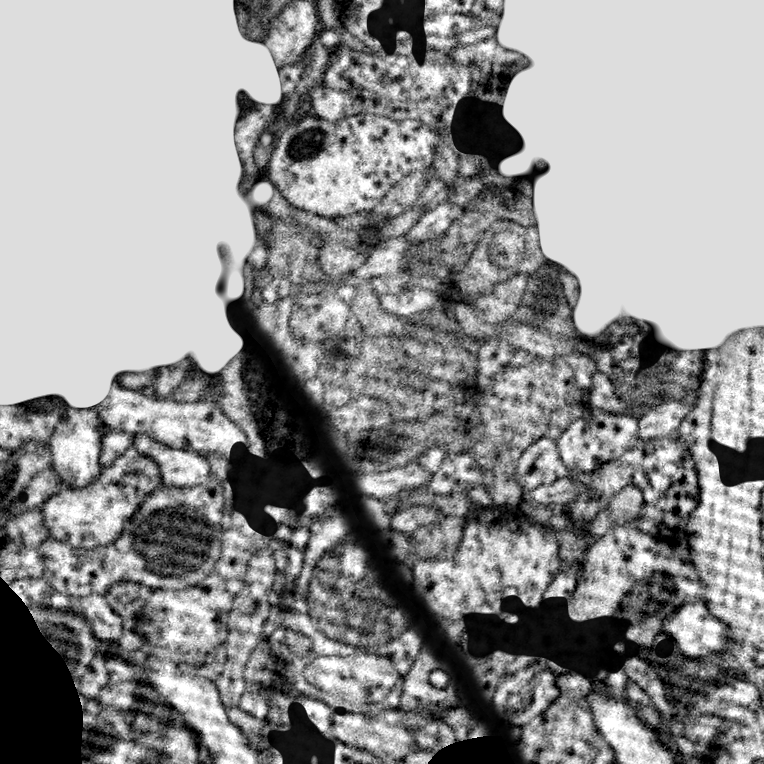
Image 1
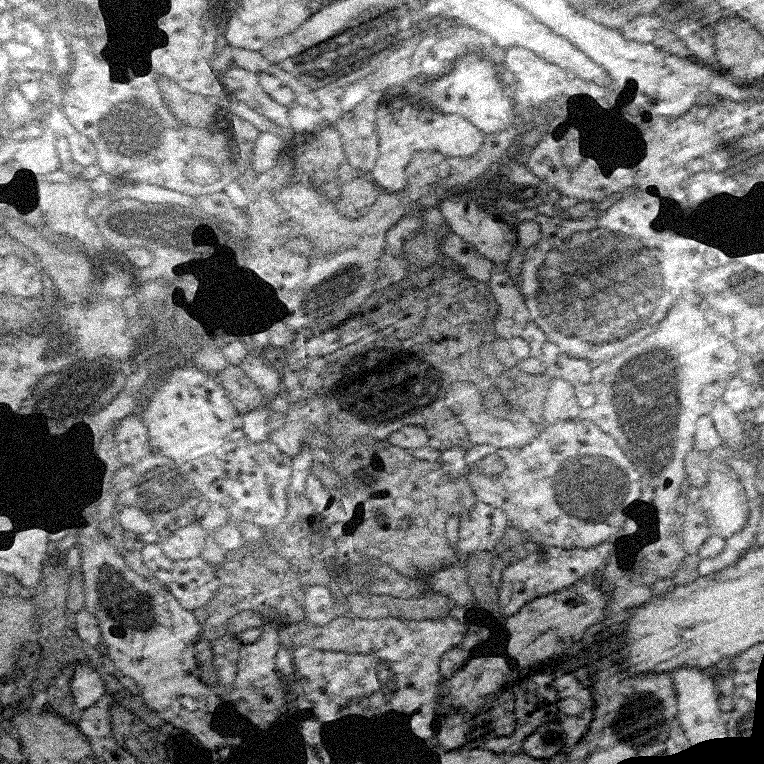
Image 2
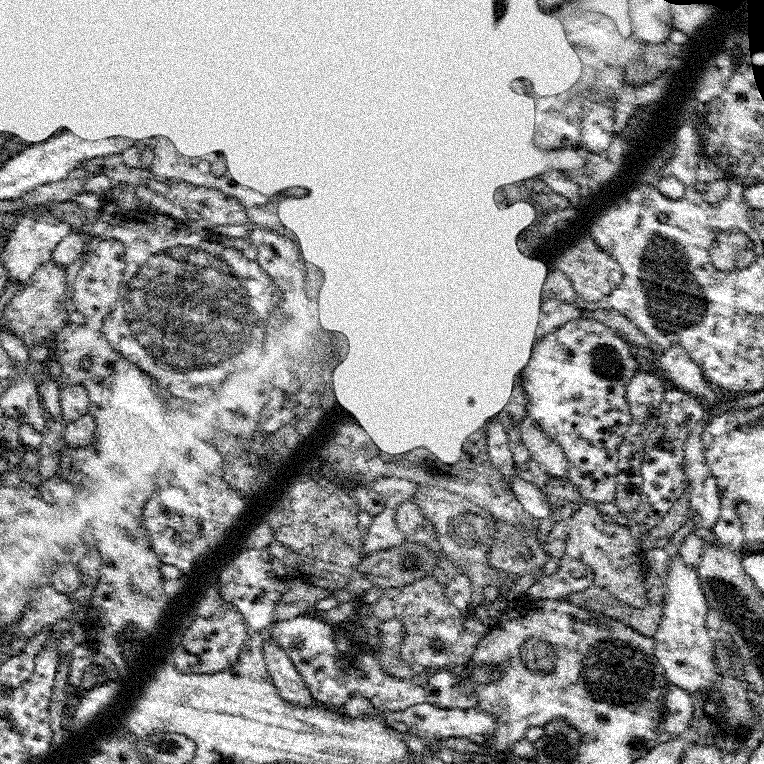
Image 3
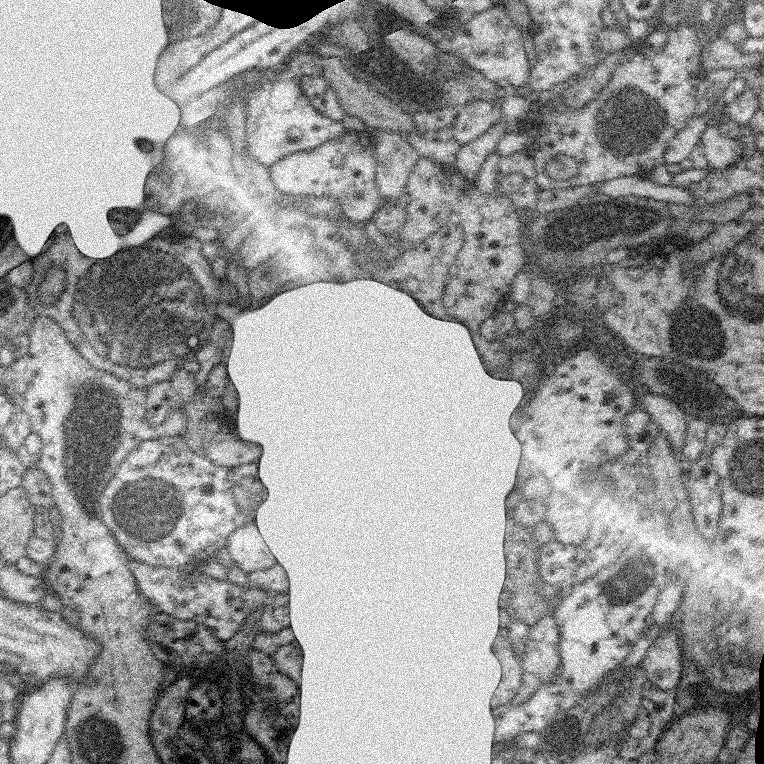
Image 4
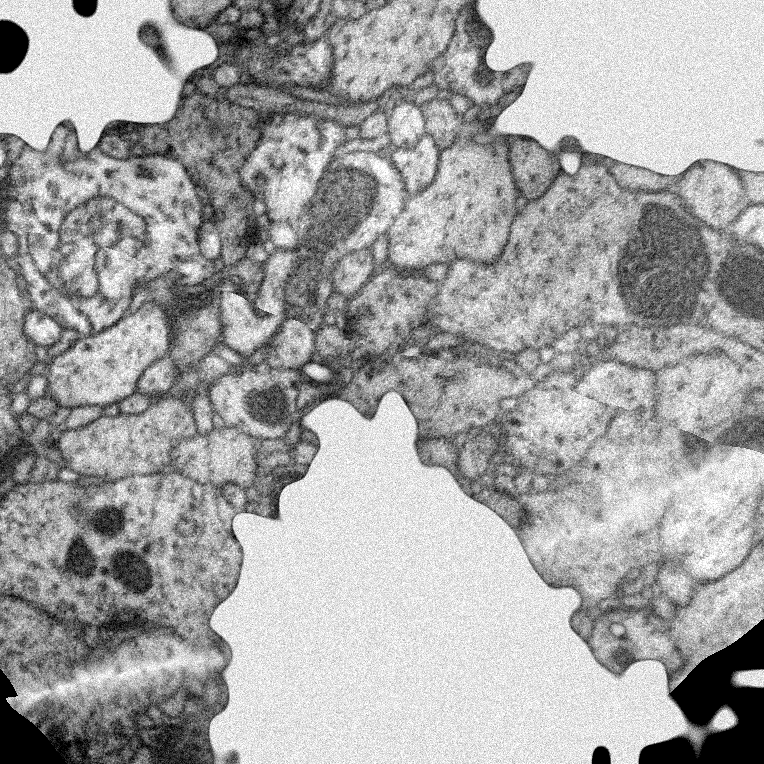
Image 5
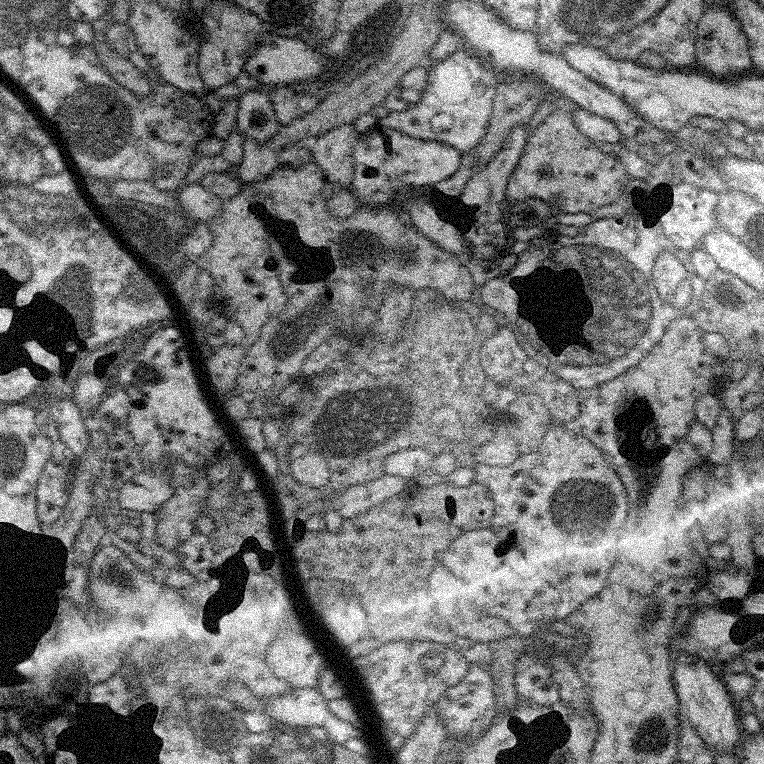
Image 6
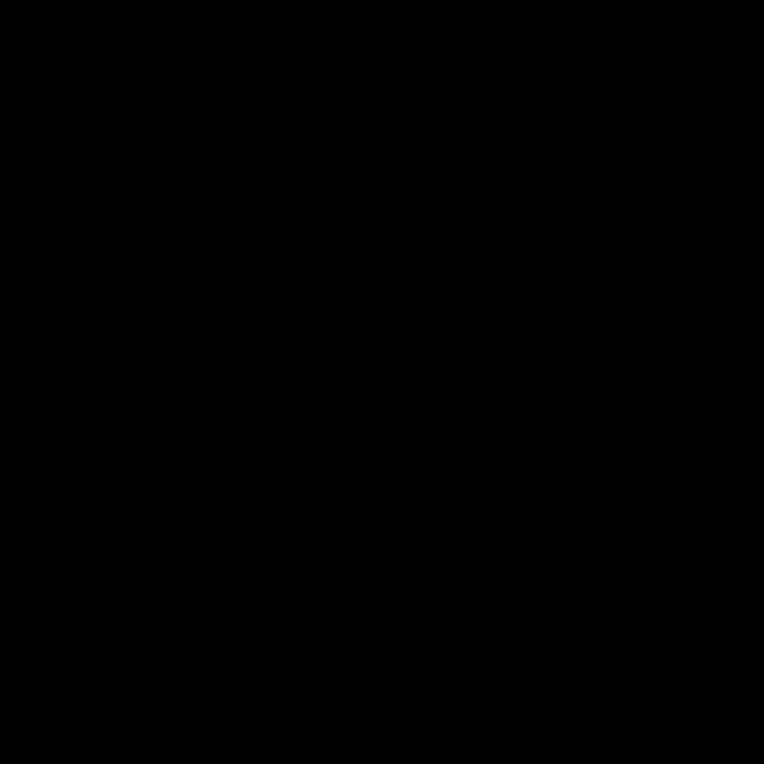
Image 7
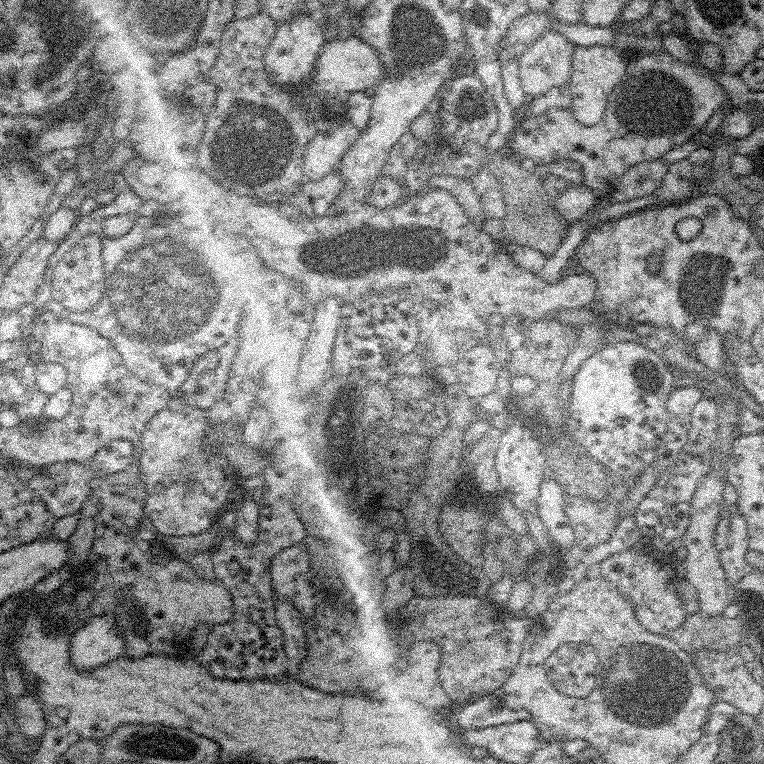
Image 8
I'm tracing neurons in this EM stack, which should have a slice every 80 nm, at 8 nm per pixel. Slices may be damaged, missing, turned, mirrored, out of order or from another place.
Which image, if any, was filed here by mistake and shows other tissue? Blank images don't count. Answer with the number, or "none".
5

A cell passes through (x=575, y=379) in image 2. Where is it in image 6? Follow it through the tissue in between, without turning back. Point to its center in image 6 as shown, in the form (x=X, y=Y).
(x=562, y=399)

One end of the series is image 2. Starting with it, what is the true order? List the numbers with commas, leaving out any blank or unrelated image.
2, 4, 6, 3, 1, 8

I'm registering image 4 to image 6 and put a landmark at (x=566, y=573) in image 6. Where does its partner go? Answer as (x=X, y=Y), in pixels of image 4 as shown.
(x=181, y=581)

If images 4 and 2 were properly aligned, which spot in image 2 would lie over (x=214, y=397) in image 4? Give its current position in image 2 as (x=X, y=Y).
(x=523, y=375)

